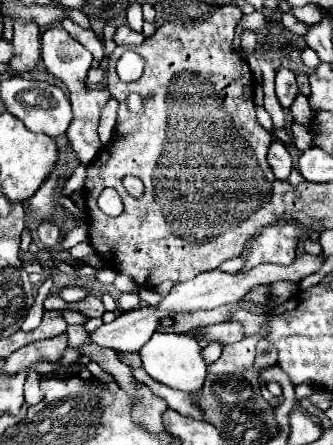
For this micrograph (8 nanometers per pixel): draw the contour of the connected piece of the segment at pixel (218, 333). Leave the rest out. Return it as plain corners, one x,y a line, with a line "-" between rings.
224,321
224,323
218,323
218,325
210,325
200,335
200,339
222,341
222,343
236,343
236,341
242,341
242,337
244,337
242,325
234,323
234,321

